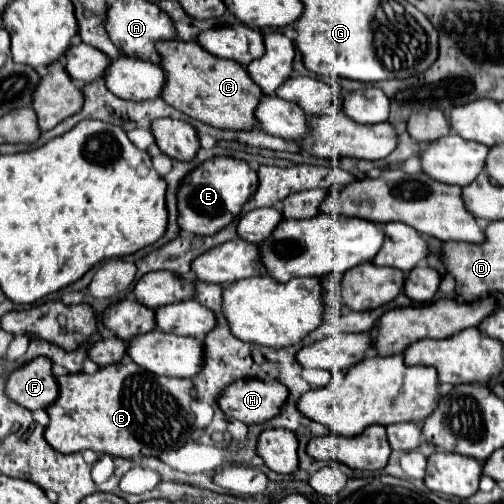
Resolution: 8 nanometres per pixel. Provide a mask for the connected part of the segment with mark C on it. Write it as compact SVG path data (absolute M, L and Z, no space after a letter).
M179 38L161 40L155 44L155 48L161 56L161 68L165 72L161 98L167 104L181 110L189 118L215 128L241 130L253 128L257 124L253 112L263 92L255 88L241 64L209 54L205 48L199 46L199 42L183 42Z

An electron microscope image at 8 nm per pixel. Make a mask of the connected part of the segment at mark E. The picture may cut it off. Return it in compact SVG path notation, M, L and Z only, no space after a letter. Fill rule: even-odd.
M215 156L193 168L179 184L177 210L179 226L197 236L211 236L227 226L239 212L245 200L257 188L257 172L245 162L231 156Z

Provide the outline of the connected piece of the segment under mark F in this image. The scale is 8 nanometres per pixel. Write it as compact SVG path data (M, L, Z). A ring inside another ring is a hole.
M39 356L13 370L5 382L5 394L27 410L45 410L59 396L51 360Z

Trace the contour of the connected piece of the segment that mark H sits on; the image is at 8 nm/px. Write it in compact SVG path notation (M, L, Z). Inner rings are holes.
M245 378L231 382L219 396L217 404L229 420L259 424L277 414L287 400L287 388L277 380Z

